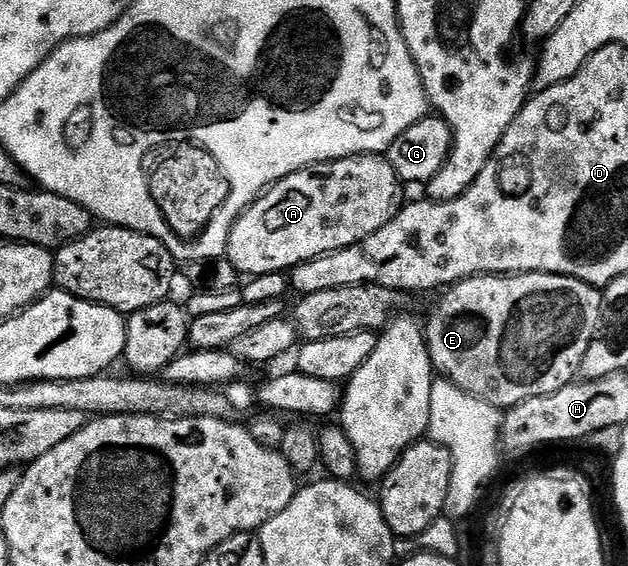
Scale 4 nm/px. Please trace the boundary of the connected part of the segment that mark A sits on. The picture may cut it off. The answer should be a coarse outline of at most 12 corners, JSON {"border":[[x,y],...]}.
{"border":[[387,156],[299,169],[237,219],[251,279],[382,231],[405,186]]}

